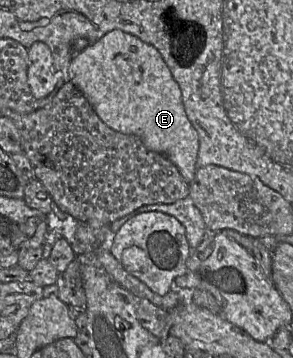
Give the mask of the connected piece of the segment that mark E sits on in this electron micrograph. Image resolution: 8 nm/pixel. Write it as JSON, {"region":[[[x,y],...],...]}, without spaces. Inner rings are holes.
{"region":[[[119,29],[111,30],[82,52],[74,54],[69,76],[107,126],[117,132],[139,137],[149,150],[173,162],[189,184],[193,181],[198,169],[199,136],[187,117],[180,86],[155,47]]]}

